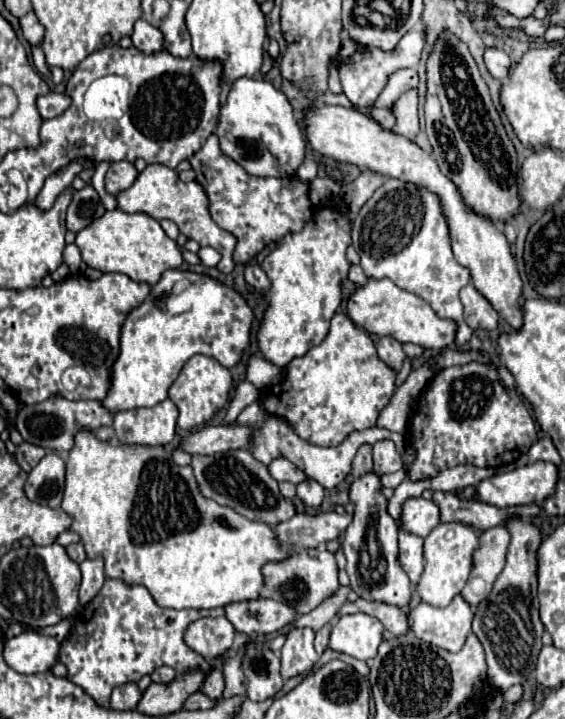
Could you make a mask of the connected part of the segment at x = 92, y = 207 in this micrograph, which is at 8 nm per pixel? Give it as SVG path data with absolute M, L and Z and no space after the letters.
M86 185L84 189L74 191L72 203L68 205L66 229L78 233L86 225L90 225L90 221L94 221L96 217L100 217L104 211L106 209L104 209L98 193L92 189L92 185Z

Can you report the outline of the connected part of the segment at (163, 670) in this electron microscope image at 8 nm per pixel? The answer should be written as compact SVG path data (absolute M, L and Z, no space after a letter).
M158 667L158 669L154 669L154 673L150 677L152 677L152 681L168 683L168 681L172 681L176 677L176 671L172 667Z

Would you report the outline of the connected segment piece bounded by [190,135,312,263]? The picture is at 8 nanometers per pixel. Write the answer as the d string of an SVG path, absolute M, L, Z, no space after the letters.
M210 135L198 153L190 159L196 181L204 187L210 199L210 215L218 227L236 235L238 245L234 251L236 263L252 261L270 241L278 241L288 233L298 233L312 217L312 203L308 199L308 185L296 177L252 177L240 169L218 147L218 137Z

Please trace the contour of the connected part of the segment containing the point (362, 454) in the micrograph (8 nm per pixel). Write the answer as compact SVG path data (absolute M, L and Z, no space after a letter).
M360 445L358 453L356 453L356 459L352 463L352 475L354 477L360 477L360 473L368 473L368 469L372 469L372 447L370 445Z

